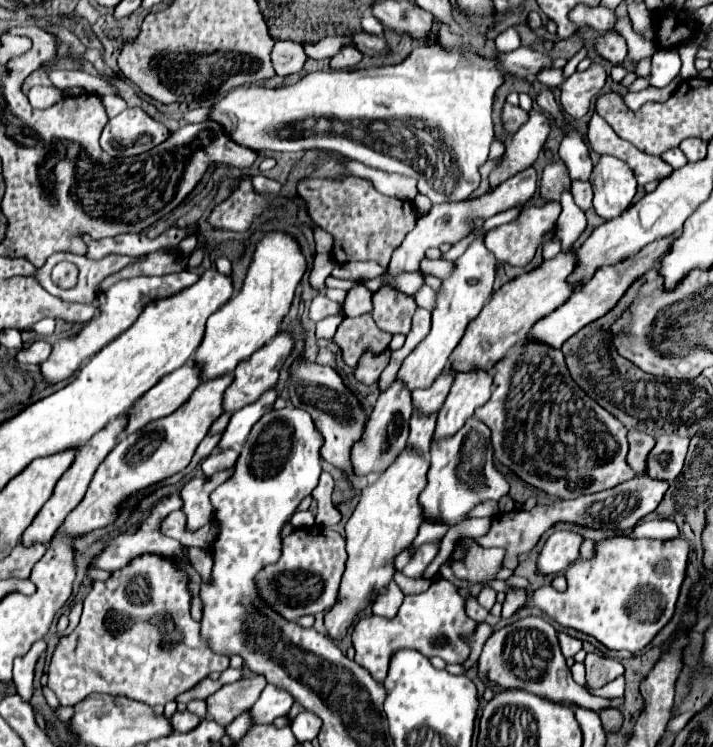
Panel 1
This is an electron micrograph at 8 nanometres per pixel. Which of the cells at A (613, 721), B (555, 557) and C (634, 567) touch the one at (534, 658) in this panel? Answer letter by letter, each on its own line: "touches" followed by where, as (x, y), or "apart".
A: touches (607, 708)
B: apart
C: touches (545, 616)

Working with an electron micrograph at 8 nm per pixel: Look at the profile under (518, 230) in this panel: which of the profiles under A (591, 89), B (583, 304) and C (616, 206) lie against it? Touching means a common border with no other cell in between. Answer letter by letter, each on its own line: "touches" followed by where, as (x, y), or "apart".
A: apart
B: apart
C: apart

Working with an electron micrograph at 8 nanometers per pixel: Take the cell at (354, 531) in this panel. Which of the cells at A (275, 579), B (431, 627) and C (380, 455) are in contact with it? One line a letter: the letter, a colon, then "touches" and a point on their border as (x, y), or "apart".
A: touches (342, 575)
B: touches (353, 623)
C: touches (391, 462)

